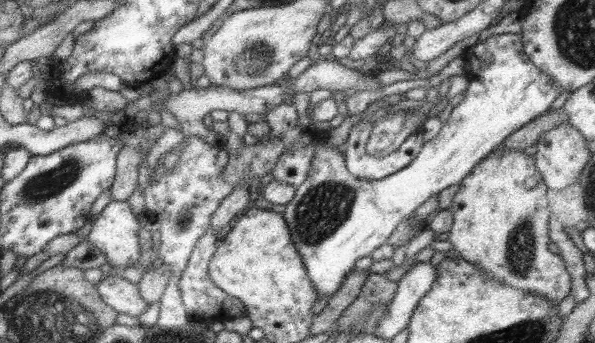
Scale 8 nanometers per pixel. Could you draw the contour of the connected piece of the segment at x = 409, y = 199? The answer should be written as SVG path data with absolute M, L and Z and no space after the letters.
M521 33L492 34L485 41L477 41L473 46L467 47L462 53L462 58L466 63L463 74L468 79L466 95L451 109L437 136L423 143L421 151L410 164L407 164L407 167L380 180L373 182L354 178L346 170L344 157L337 148L308 135L307 128L297 123L295 107L284 102L262 112L269 132L262 136L257 144L240 146L235 154L228 152L223 181L233 188L239 183L249 185L255 176L261 179L270 173L277 163L277 158L281 157L283 151L292 144L309 145L314 148L315 154L309 164L305 181L296 187L292 200L285 205L285 210L281 214L287 224L291 241L303 259L308 279L312 284L311 288L317 292L319 299L335 294L345 275L353 268L356 259L369 256L372 250L385 243L397 225L407 217L411 218L414 210L429 197L438 195L441 190L448 187L459 185L482 158L488 156L497 146L501 146L506 136L515 132L527 121L541 116L562 91L561 86L551 76L541 71L527 58L523 52Z

